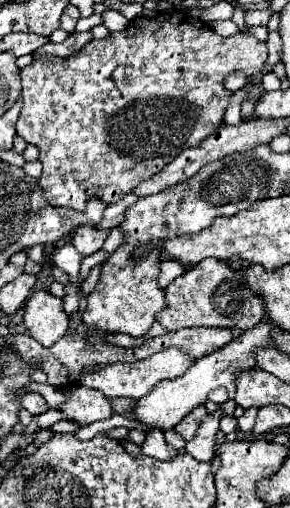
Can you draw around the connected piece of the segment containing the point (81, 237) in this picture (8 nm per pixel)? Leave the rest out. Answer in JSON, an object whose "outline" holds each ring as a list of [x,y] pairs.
{"outline":[[[83,225],[83,227],[75,229],[71,243],[77,249],[77,253],[87,257],[87,255],[97,253],[103,247],[107,235],[109,235],[109,231],[105,231],[105,229],[93,229],[91,225]]]}

